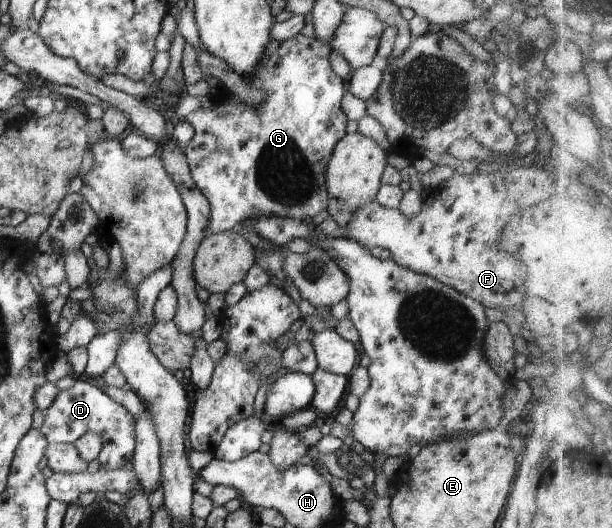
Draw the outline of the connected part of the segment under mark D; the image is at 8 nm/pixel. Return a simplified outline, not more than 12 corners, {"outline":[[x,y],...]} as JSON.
{"outline":[[76,377],[44,412],[50,444],[102,435],[100,464],[135,451],[135,418],[96,381]]}

